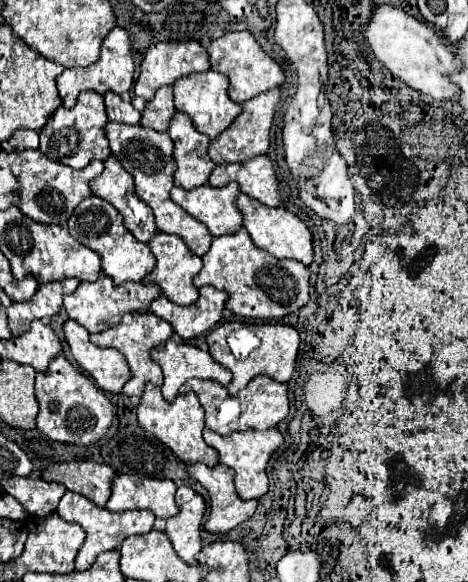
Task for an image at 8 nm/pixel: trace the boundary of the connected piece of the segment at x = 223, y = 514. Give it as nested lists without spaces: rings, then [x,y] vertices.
[[[196,462],[188,466],[188,474],[210,494],[210,514],[204,524],[208,532],[228,532],[254,514],[258,500],[242,500],[236,494],[234,470],[230,466],[216,464],[208,468]]]

